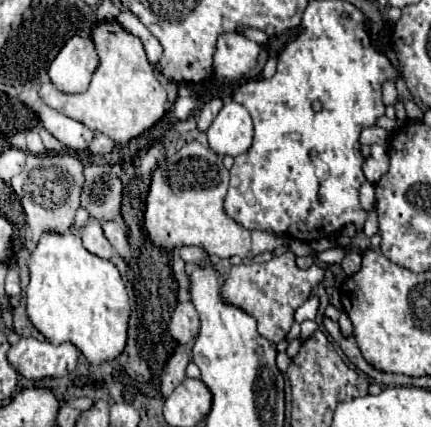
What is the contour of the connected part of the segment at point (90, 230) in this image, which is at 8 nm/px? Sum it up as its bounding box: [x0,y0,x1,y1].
[81,219,113,259]

